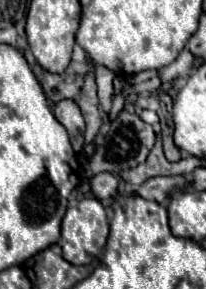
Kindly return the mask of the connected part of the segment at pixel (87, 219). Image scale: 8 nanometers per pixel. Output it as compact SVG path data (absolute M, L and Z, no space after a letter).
M89 197L89 199L81 199L75 207L67 209L63 223L61 223L61 239L57 243L63 249L63 257L69 263L87 265L95 257L101 255L101 249L107 243L107 235L109 235L109 219L107 219L105 207L101 205L99 199Z

